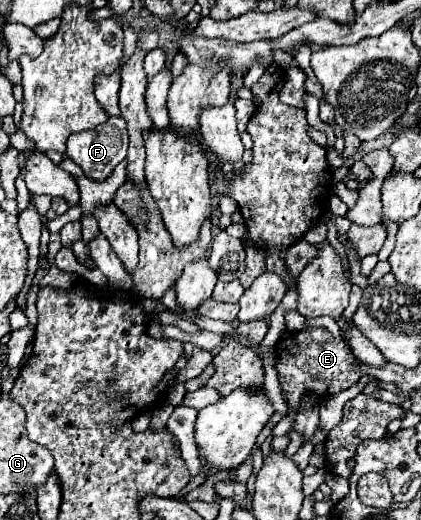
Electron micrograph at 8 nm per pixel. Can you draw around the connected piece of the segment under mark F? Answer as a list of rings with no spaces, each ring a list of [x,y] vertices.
[[[110,117],[102,127],[76,133],[66,143],[68,157],[82,167],[86,177],[96,181],[108,179],[114,167],[124,161],[126,151],[128,133],[122,117]]]

